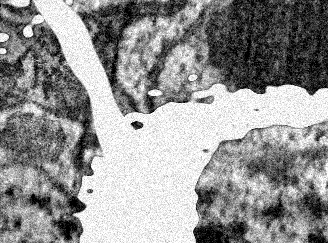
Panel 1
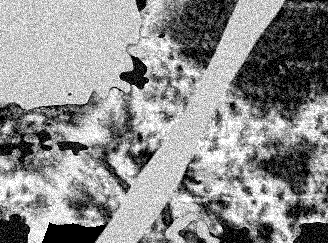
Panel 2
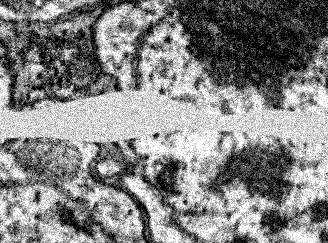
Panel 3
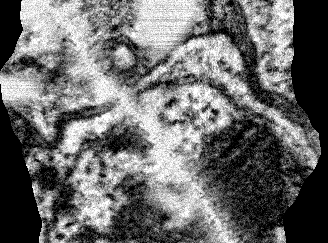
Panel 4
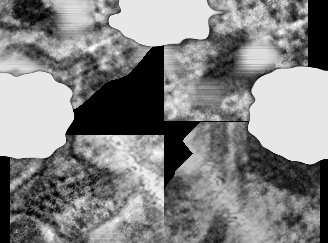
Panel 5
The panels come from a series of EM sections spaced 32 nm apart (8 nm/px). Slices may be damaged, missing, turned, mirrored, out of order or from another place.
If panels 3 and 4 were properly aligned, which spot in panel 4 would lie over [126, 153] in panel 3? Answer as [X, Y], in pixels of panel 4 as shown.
[146, 83]

